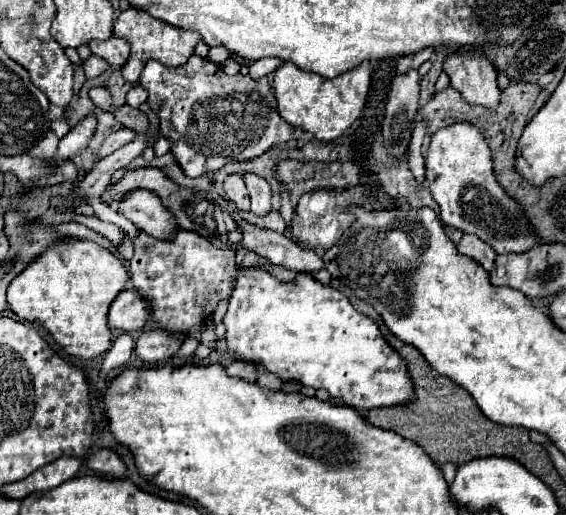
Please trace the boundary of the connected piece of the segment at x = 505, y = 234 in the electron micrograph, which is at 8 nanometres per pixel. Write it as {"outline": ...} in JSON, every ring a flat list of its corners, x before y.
{"outline":[[452,124,432,134,424,166,426,184,432,198,440,206,440,218,444,224,476,234,480,240,492,246,496,254,526,252,540,244,518,204,512,202,512,198,498,186,492,174,490,148,476,126]]}

